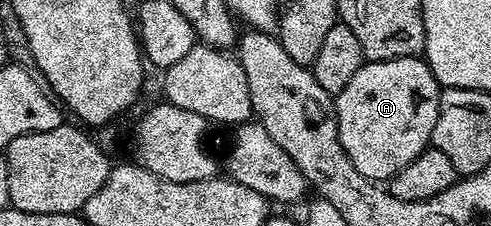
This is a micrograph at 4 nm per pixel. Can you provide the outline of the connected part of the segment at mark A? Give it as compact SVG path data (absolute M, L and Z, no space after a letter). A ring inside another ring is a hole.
M426 58L364 62L363 67L353 73L353 81L349 81L349 85L345 85L345 89L341 89L341 93L333 99L339 126L339 143L345 149L349 161L353 161L357 173L372 181L386 181L423 152L431 143L433 125L437 125L440 90L439 82Z

